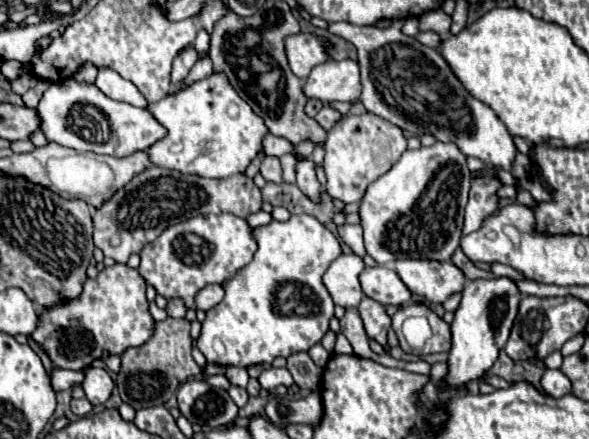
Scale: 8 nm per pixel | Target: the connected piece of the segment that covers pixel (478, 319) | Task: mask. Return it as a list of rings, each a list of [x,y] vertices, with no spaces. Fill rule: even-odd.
[[[506,276],[466,282],[460,308],[456,310],[452,322],[452,350],[448,354],[448,376],[444,378],[448,388],[462,388],[488,372],[508,340],[510,328],[518,314],[520,298],[522,294],[516,282]]]

